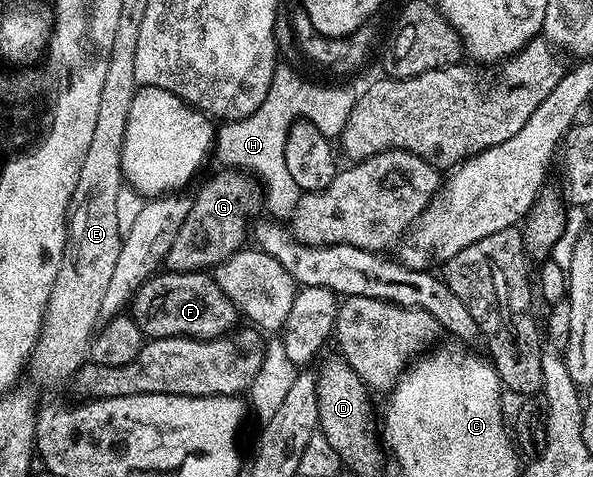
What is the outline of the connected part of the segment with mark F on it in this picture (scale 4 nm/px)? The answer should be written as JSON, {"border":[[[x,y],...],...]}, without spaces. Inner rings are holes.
{"border":[[[158,272],[137,290],[136,306],[137,326],[146,339],[210,340],[228,335],[238,325],[239,319],[239,311],[221,291],[217,281],[205,272]]]}

